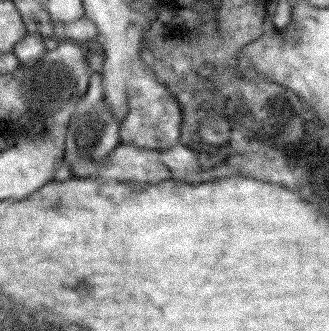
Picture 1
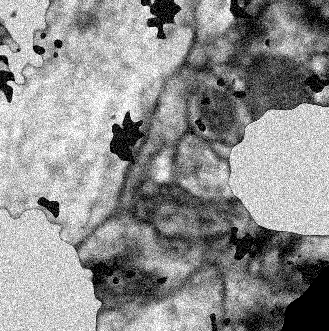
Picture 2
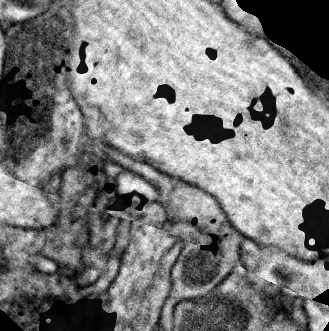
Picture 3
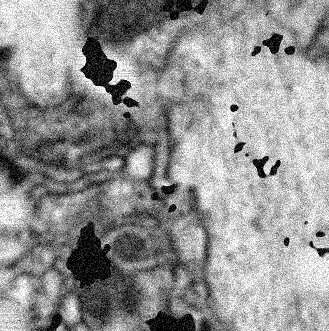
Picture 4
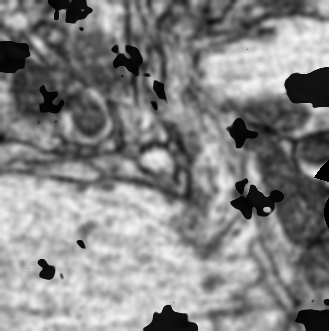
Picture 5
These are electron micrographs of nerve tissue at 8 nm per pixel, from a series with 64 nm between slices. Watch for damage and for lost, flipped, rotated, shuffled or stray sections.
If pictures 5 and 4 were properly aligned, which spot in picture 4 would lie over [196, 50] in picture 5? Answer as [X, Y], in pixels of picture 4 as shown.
[20, 107]

